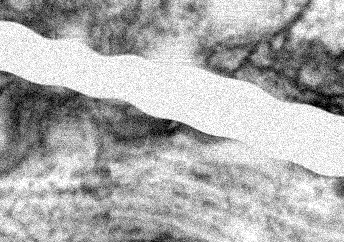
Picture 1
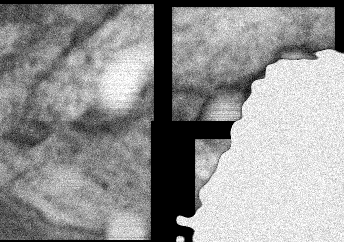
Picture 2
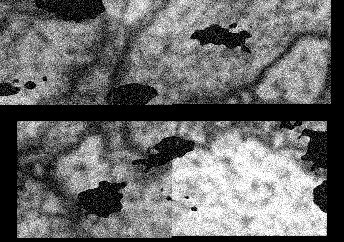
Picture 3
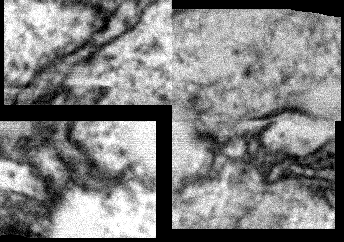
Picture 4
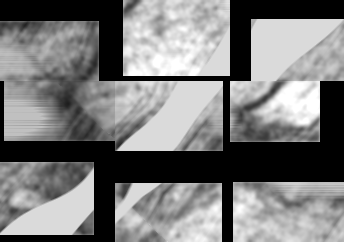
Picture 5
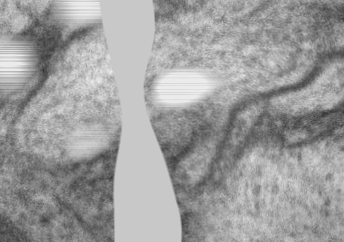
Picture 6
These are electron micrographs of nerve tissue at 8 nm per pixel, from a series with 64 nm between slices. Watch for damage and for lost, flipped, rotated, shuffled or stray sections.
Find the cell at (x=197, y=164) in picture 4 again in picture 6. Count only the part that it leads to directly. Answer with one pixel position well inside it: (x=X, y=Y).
(x=198, y=162)

